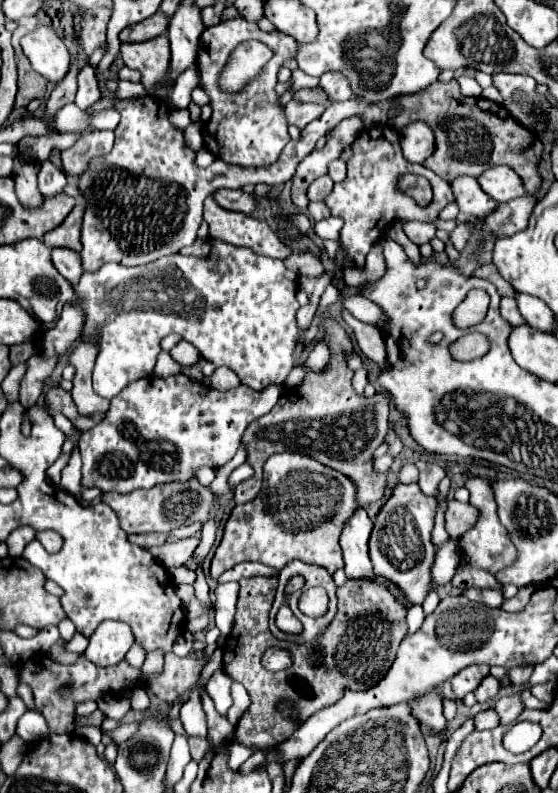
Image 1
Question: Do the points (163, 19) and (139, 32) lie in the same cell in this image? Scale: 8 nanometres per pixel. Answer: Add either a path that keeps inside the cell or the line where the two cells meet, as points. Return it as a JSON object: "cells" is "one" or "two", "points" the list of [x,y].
{"cells":"one","points":[[152,29]]}

